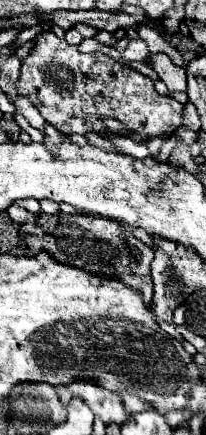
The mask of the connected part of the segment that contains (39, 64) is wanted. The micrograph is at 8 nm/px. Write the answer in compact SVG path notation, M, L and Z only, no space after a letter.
M42 31L34 37L34 47L22 61L22 75L16 83L22 97L38 107L42 117L62 133L108 133L104 119L112 117L134 129L126 137L136 143L146 143L152 137L164 137L170 127L182 125L184 105L172 97L154 91L152 79L116 63L104 53L82 53L78 45L68 45L56 39L52 31Z

